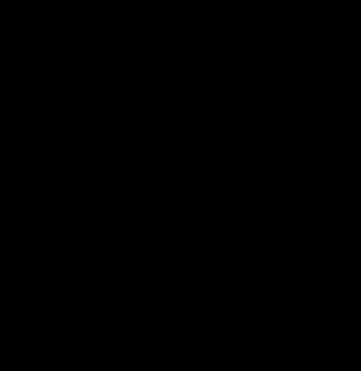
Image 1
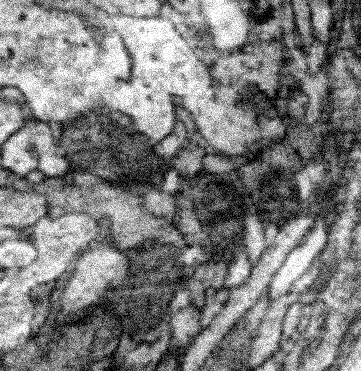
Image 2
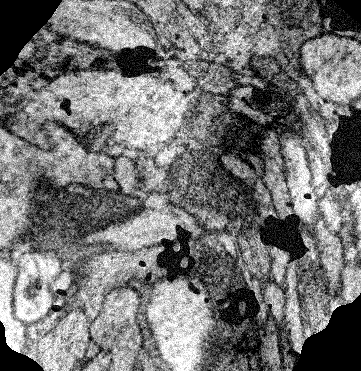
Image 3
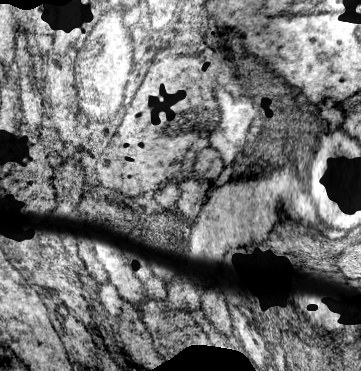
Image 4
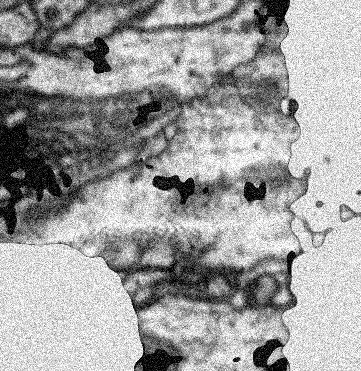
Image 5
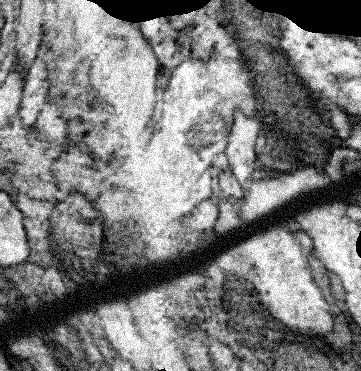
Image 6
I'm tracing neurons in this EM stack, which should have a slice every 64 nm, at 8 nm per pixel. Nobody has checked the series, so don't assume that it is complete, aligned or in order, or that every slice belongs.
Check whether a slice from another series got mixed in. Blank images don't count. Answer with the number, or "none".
5

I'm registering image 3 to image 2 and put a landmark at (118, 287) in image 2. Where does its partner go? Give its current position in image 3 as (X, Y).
(204, 307)

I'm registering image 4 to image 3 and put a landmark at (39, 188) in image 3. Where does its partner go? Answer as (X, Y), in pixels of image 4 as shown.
(279, 100)

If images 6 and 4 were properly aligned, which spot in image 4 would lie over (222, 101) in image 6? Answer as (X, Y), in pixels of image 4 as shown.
(206, 96)

